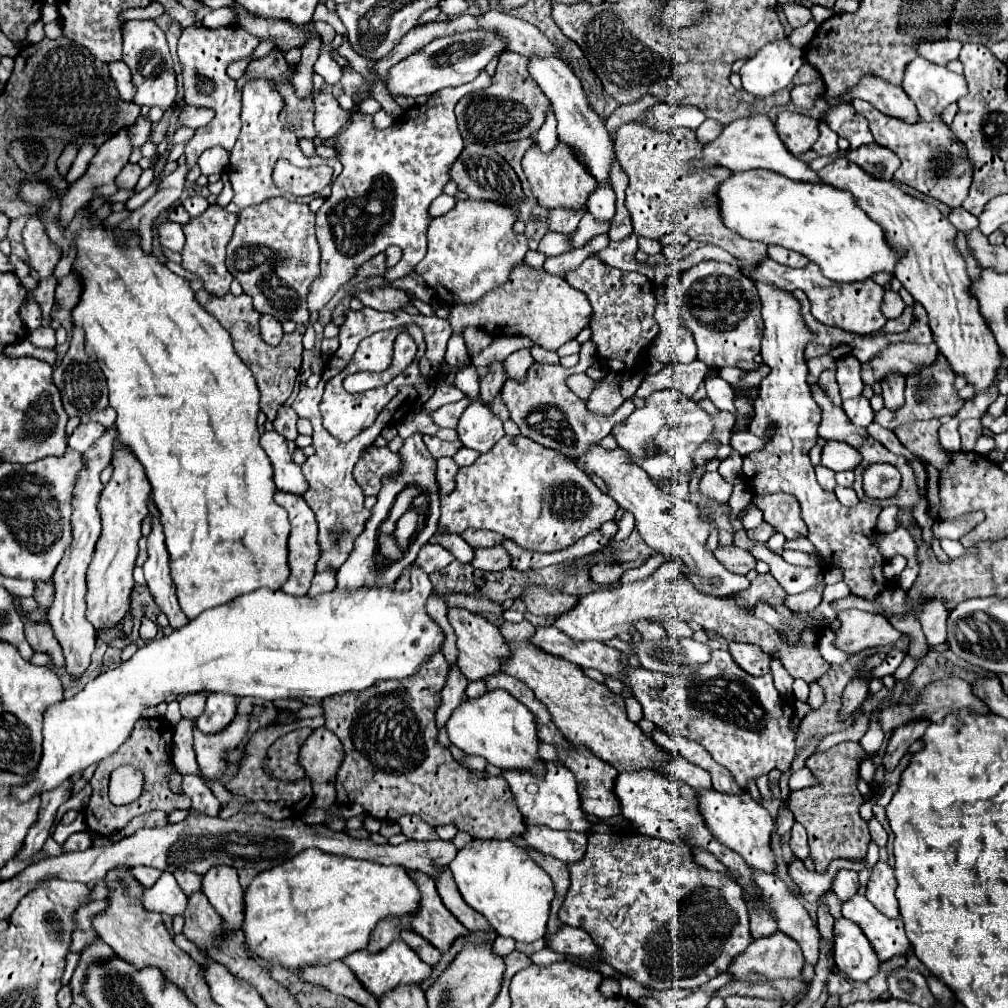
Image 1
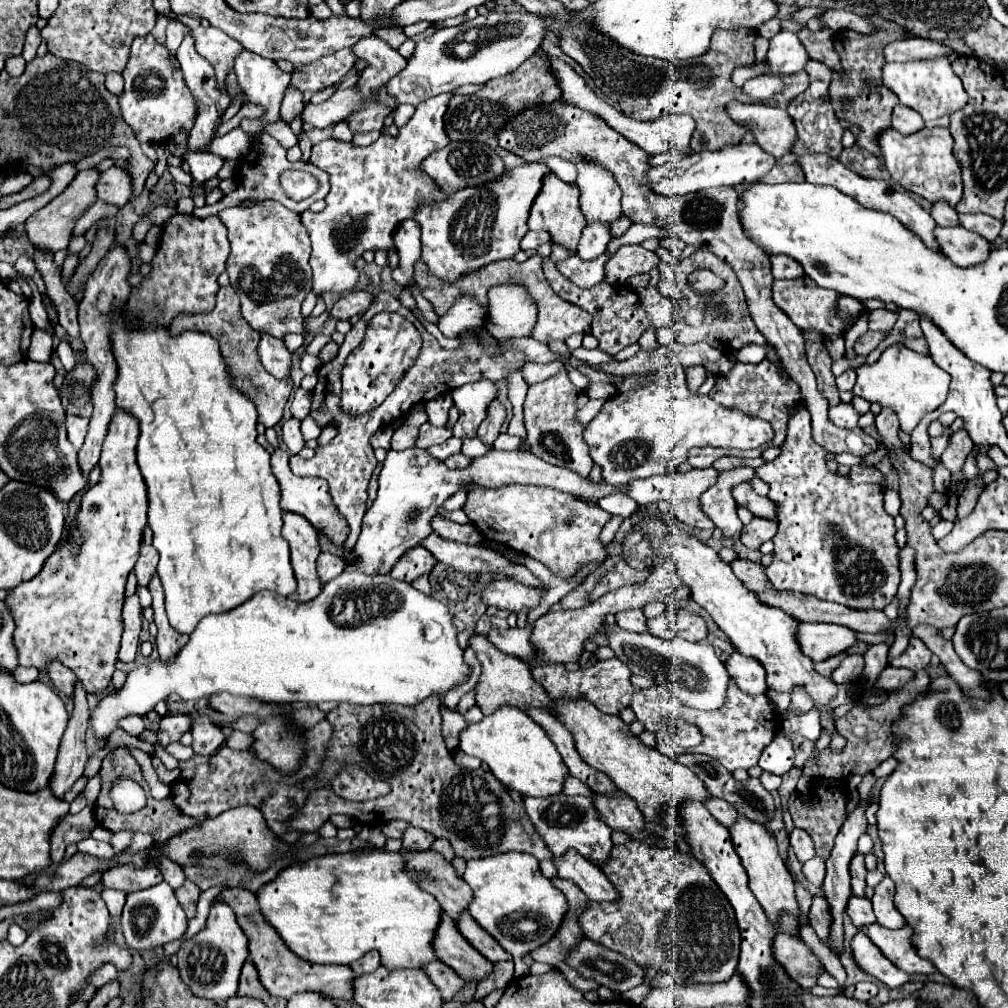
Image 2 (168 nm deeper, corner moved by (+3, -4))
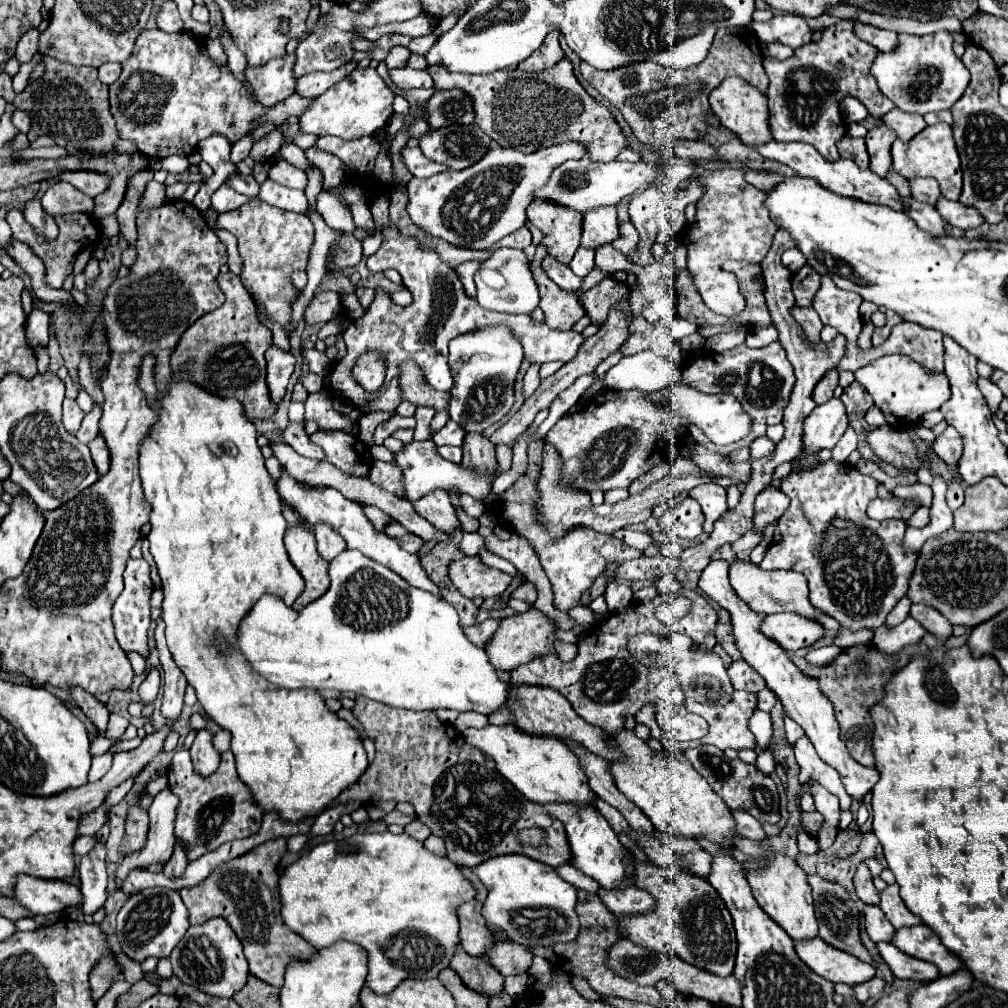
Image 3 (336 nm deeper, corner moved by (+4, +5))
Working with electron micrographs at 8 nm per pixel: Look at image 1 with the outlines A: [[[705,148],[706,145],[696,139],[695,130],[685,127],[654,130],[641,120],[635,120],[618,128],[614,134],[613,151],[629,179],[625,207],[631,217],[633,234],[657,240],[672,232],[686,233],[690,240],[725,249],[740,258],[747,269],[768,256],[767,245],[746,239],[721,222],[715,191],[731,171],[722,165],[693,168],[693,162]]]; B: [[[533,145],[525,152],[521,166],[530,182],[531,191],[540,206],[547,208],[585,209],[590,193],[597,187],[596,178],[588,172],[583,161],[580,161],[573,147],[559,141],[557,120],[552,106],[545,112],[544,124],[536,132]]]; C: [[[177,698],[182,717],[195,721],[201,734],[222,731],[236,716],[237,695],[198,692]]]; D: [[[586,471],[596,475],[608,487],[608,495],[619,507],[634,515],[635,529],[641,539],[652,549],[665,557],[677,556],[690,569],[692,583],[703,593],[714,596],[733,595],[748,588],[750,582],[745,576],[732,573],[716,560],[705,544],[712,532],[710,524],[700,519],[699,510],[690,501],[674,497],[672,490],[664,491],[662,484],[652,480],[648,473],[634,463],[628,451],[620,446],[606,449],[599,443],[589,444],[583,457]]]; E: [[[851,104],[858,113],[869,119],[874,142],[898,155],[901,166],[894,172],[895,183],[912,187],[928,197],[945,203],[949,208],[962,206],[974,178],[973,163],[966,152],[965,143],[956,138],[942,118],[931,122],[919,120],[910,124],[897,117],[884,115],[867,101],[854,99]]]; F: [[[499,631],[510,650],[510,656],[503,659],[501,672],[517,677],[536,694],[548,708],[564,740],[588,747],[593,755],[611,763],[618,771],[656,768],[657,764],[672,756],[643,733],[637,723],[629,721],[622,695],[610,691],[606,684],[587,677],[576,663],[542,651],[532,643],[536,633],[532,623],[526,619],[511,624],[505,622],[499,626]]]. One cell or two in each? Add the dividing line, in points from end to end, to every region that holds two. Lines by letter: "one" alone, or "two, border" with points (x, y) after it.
A: one
B: two, border (558, 139), (555, 145), (548, 151), (542, 150), (534, 142)
C: two, border (209, 694), (206, 697), (203, 710), (198, 718), (194, 720)
D: one
E: one
F: one

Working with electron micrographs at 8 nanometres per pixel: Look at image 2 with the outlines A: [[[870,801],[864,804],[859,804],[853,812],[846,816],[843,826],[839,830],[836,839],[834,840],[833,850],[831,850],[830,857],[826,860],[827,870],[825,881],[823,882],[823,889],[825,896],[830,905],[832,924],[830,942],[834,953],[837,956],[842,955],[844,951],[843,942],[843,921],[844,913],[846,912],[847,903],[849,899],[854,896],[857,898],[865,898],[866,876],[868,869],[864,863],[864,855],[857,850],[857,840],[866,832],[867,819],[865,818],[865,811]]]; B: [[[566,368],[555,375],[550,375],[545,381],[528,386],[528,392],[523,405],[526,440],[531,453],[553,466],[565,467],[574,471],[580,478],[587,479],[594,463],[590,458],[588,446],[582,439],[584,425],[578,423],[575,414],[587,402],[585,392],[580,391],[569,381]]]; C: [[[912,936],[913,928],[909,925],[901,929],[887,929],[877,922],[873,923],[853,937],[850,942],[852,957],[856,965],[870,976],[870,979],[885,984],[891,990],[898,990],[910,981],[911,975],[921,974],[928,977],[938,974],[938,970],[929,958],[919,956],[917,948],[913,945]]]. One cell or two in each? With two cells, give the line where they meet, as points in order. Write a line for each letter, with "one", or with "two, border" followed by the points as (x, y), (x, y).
A: two, border (857, 851), (849, 863), (849, 882), (852, 895)
B: one
C: two, border (863, 930), (868, 938), (896, 966), (900, 967), (909, 976)

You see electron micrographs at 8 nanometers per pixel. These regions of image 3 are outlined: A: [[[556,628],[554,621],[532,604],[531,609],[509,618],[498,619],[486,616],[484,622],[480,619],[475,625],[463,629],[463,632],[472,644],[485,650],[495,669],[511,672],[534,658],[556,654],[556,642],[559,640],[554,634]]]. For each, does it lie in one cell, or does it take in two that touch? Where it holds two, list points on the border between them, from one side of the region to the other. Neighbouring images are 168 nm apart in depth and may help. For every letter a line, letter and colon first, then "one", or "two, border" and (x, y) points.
A: two, border (501, 619), (499, 626), (484, 648)

